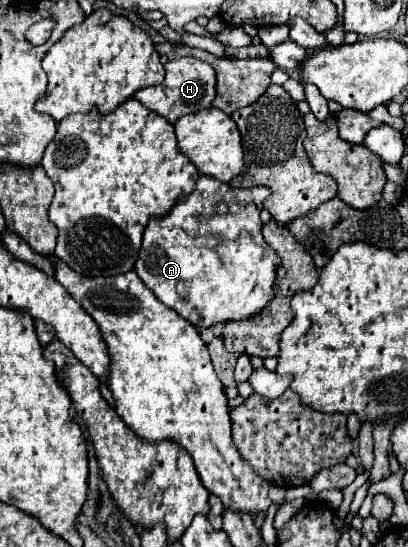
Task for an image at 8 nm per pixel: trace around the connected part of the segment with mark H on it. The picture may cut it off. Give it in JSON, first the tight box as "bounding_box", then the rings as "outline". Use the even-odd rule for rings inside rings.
{"bounding_box":[133,56,215,124],"outline":[[[193,56],[177,58],[177,60],[169,60],[165,64],[165,72],[167,74],[165,74],[165,80],[161,86],[141,88],[133,94],[133,98],[137,98],[143,106],[147,106],[155,114],[163,116],[171,124],[177,122],[185,114],[193,114],[193,112],[199,112],[199,110],[211,106],[211,102],[215,98],[215,70],[207,62],[201,62]]]}

